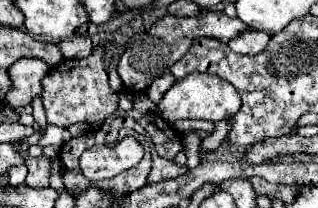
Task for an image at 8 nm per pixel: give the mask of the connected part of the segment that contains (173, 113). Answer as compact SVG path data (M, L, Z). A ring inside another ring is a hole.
M192 72L188 76L184 76L182 80L178 80L160 100L160 104L156 106L156 112L166 120L166 122L174 122L174 120L226 120L230 116L234 116L240 110L240 94L236 92L236 88L220 78L220 76L212 76L206 72Z

